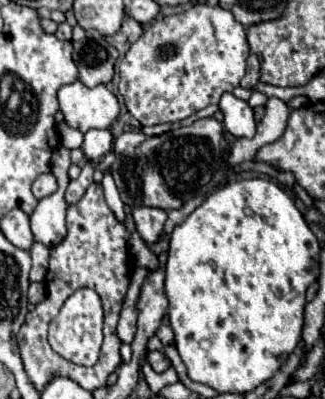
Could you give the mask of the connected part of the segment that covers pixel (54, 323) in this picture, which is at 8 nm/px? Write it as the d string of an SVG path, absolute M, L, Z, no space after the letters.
M79 288L65 300L59 314L51 320L49 344L63 358L67 358L75 364L81 364L81 366L93 366L97 362L97 356L101 350L101 338L103 338L101 298L91 288Z

